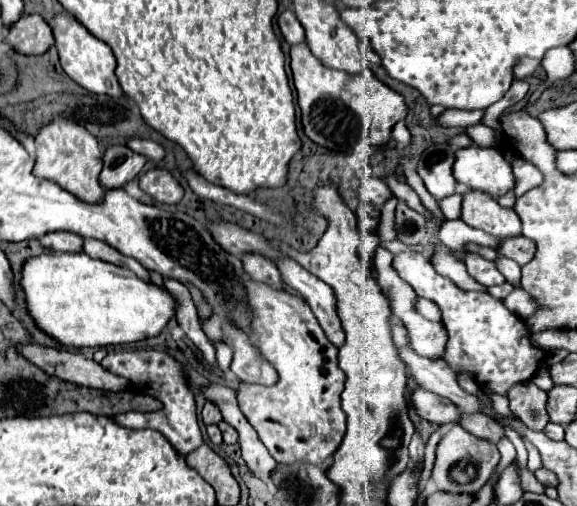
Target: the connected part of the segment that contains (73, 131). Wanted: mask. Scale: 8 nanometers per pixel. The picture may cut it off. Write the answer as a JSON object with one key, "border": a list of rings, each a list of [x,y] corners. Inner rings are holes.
{"border":[[[56,118],[50,126],[40,130],[34,144],[36,144],[34,174],[38,178],[44,180],[50,178],[54,184],[60,184],[66,192],[90,204],[100,204],[100,200],[104,200],[104,188],[98,182],[102,170],[102,150],[96,138],[86,128],[82,128],[74,120]]]}

